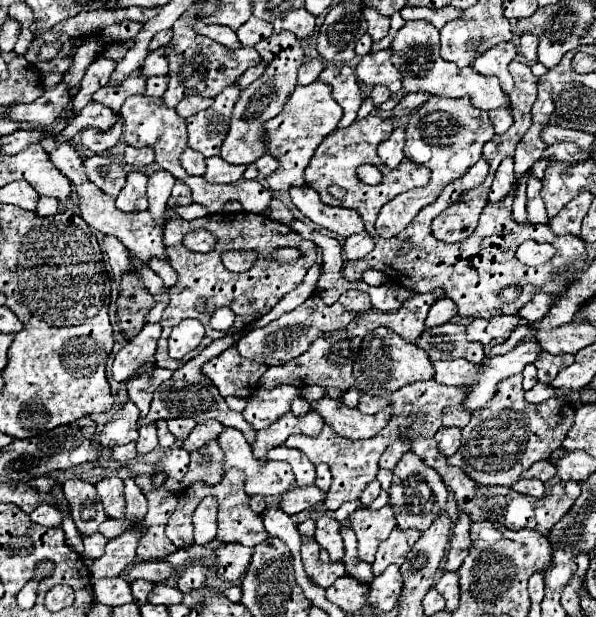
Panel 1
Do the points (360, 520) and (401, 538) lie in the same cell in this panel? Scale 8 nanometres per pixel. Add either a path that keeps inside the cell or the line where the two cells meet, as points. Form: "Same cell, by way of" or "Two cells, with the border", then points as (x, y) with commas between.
Two cells, with the border (371, 564), (375, 560), (379, 545), (389, 537), (391, 531), (396, 526)

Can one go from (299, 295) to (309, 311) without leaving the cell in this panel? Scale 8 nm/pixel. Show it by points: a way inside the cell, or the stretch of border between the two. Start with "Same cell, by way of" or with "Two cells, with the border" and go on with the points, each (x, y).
Two cells, with the border (253, 327), (261, 328), (268, 325), (271, 321), (281, 317), (281, 315), (293, 311), (293, 309), (302, 305), (313, 294)

